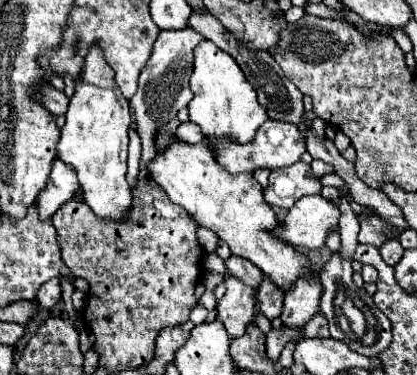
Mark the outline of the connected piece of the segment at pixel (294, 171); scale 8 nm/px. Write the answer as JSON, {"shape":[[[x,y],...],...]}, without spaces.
{"shape":[[[295,162],[293,166],[273,170],[273,174],[269,174],[269,186],[263,190],[263,194],[267,204],[289,210],[297,198],[319,194],[321,188],[323,186],[319,178],[313,176],[311,166],[305,162]]]}

